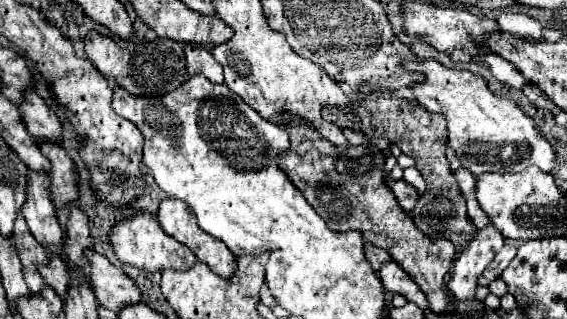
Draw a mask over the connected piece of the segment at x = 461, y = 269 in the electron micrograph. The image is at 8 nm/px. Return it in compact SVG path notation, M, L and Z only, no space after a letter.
M489 225L477 233L473 241L469 241L465 253L453 265L453 277L449 281L449 289L455 293L457 301L473 301L477 289L477 277L483 269L493 261L493 257L505 245L503 235L497 227Z

